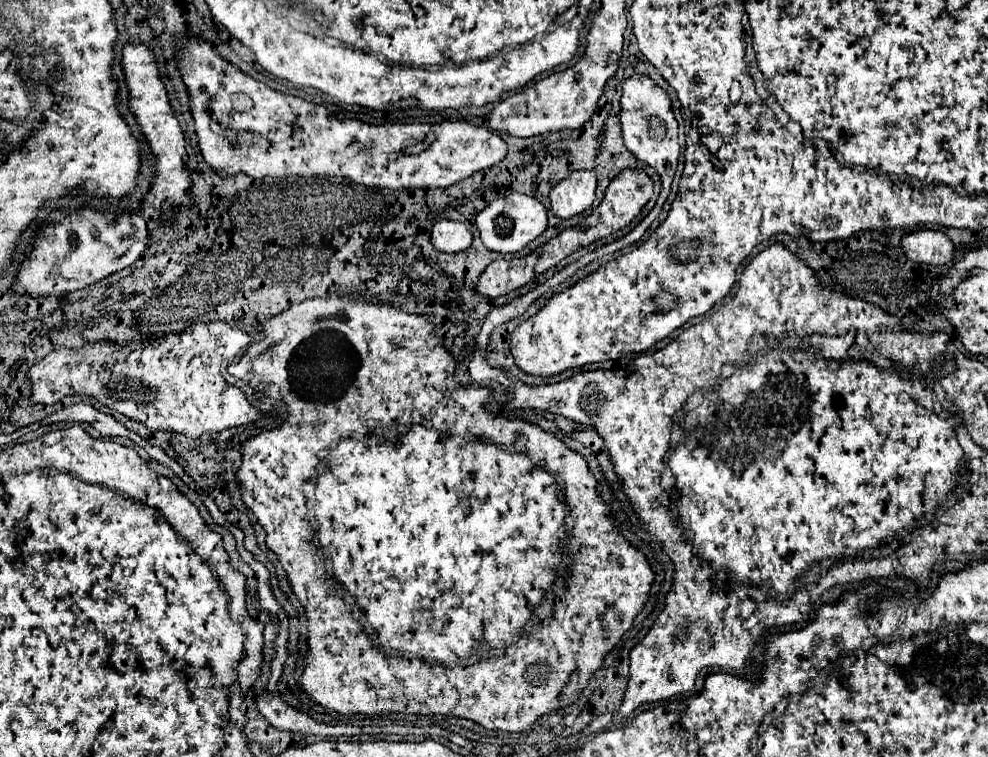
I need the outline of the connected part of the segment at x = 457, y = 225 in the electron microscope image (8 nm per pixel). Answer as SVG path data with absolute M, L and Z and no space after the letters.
M439 220L431 232L431 242L439 252L463 252L471 246L471 240L467 226L455 220Z

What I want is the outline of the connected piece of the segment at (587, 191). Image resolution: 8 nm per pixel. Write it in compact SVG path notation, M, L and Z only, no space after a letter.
M577 170L563 178L549 194L551 210L559 218L573 218L587 210L595 200L597 178L591 170Z

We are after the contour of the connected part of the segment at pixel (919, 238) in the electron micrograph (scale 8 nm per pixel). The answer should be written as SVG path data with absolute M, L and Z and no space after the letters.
M915 230L903 236L901 248L907 258L921 264L947 264L953 260L953 242L939 230Z

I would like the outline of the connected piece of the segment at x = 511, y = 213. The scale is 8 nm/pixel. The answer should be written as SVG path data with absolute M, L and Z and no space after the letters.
M513 192L513 194L509 194L509 200L497 198L483 212L479 212L477 228L479 228L483 244L489 250L501 252L501 254L519 252L547 228L547 210L537 198Z

